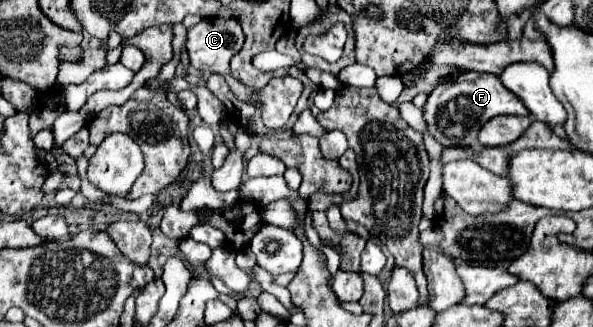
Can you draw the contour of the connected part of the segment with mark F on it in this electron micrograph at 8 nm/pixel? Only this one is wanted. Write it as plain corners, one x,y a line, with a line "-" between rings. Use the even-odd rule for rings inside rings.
464,72
450,82
440,84
428,96
428,102
424,106
428,130
442,146
474,146
478,142
482,124
500,114
528,116
528,110
524,110
524,104
520,102
520,98
516,98
516,94
502,86
500,76
484,72

